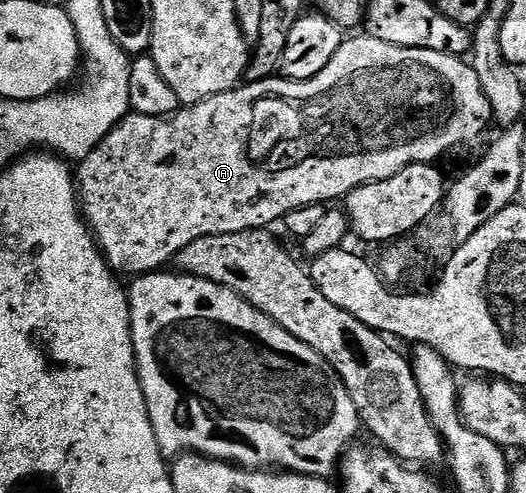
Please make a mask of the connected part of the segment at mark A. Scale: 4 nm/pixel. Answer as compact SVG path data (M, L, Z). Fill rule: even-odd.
M351 35L343 40L341 47L337 47L337 55L333 55L333 59L329 59L328 65L317 71L313 79L289 81L282 75L276 75L267 77L264 81L247 81L221 95L213 95L196 105L180 108L178 113L173 113L170 117L131 113L84 161L78 162L77 192L83 220L87 222L95 244L102 249L103 257L112 270L119 275L142 275L162 270L166 261L168 264L182 249L189 247L189 243L197 239L220 237L250 229L267 229L274 221L275 224L282 222L289 211L306 205L338 202L335 201L338 197L339 200L346 198L348 193L365 183L389 179L389 175L397 175L397 171L410 165L438 162L438 157L445 156L450 149L459 149L462 145L471 145L482 139L487 124L491 125L493 121L491 107L481 89L481 83L478 82L478 75L463 57L428 49L393 47L393 43L381 43L381 39L366 35L355 36L359 35Z

